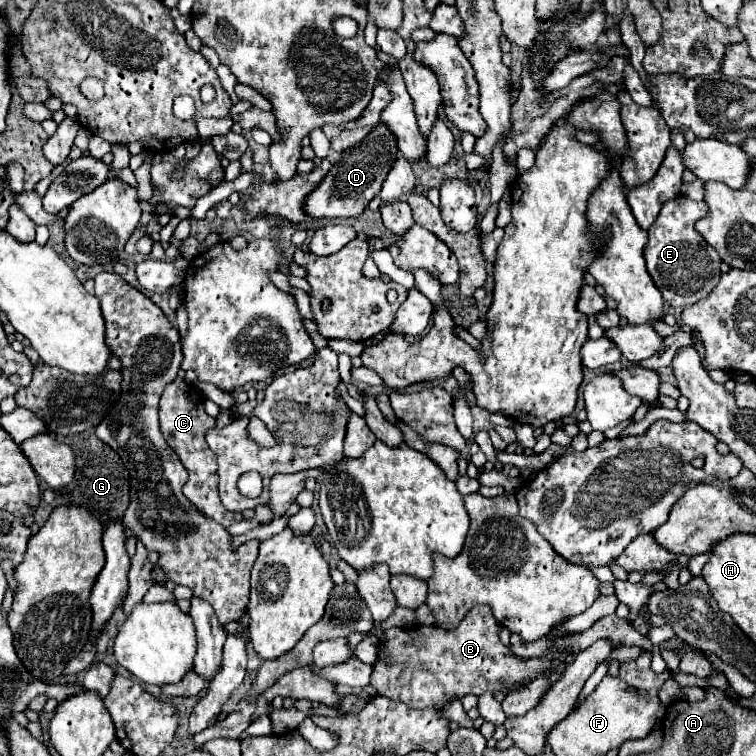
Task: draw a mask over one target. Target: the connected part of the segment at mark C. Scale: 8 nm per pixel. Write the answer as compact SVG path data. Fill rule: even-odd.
M177 377L173 383L169 383L169 387L161 395L159 417L161 417L161 433L163 433L165 441L179 455L183 467L189 473L189 479L183 485L183 495L191 503L195 503L195 507L203 513L203 517L207 517L211 521L217 521L223 527L239 523L243 519L243 515L227 511L219 501L219 493L217 493L217 481L219 481L217 479L217 459L215 459L215 453L209 449L209 445L205 441L207 431L211 431L215 427L215 419L205 413L203 397L195 391L195 387L187 385L181 377Z

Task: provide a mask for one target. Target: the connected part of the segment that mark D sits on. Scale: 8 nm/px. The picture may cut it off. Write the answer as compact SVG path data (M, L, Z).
M379 123L371 129L371 133L355 147L343 151L341 159L331 167L323 183L307 197L305 211L307 215L321 217L357 217L369 205L369 201L381 191L381 185L395 163L399 147L395 143L395 135L387 131L385 123Z

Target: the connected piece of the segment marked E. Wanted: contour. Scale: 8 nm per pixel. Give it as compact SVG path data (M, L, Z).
M679 195L671 201L667 201L657 217L657 221L649 227L649 241L645 245L645 261L647 271L655 283L655 287L663 293L663 299L669 305L693 305L707 297L721 279L721 259L719 253L695 231L695 221L699 221L703 215L707 215L707 203L705 201L693 201L685 195Z

